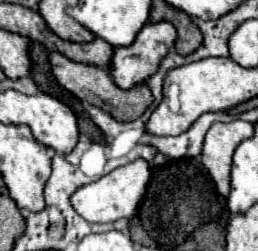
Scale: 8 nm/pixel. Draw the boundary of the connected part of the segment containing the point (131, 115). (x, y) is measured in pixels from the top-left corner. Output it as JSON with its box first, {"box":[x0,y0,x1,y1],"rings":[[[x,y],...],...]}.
{"box":[49,53,153,121],"rings":[[[51,53],[49,57],[49,63],[51,63],[51,71],[53,75],[57,77],[57,81],[67,89],[71,91],[75,97],[79,97],[81,101],[87,101],[99,109],[103,109],[105,113],[109,113],[113,119],[117,121],[135,121],[139,119],[145,109],[153,103],[153,97],[151,97],[151,89],[147,89],[145,83],[141,85],[135,85],[133,89],[119,89],[115,85],[115,81],[111,79],[109,71],[107,69],[101,69],[101,67],[91,67],[91,65],[83,65],[83,63],[75,63],[67,57],[63,57],[61,53]]]}

